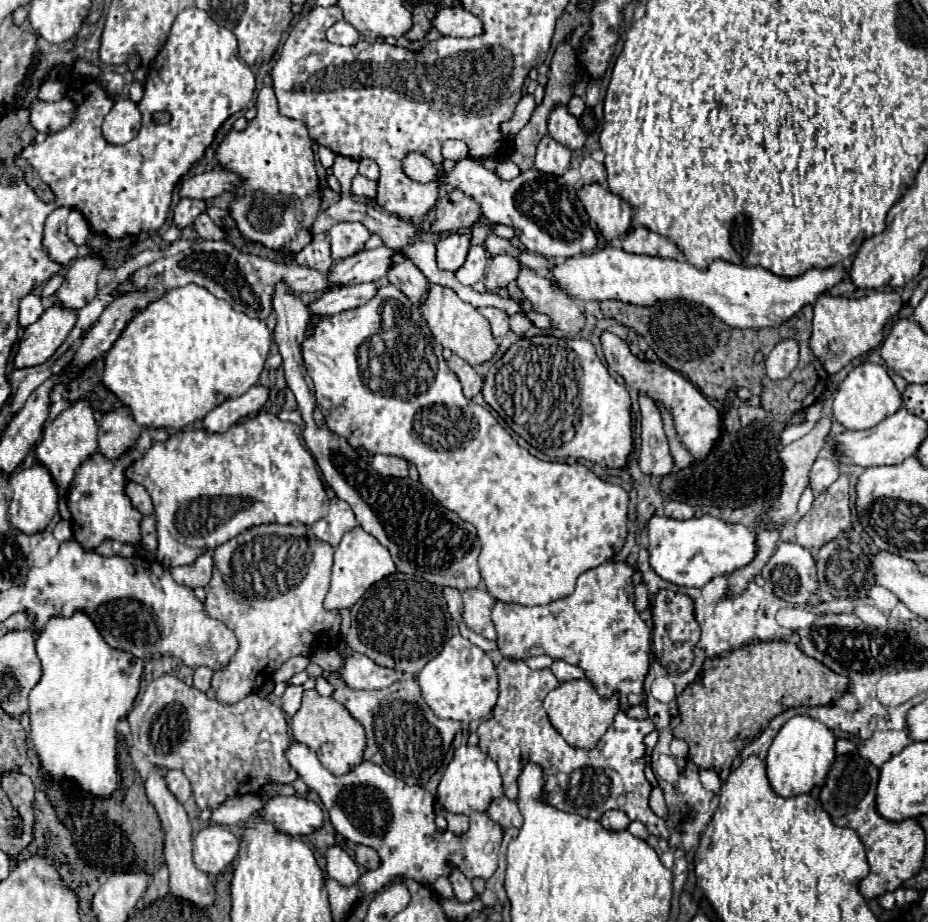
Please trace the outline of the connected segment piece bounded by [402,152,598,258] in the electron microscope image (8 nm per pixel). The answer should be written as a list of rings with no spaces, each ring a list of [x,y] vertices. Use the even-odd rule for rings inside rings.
[[[408,154],[402,162],[404,174],[414,182],[444,182],[460,188],[466,196],[480,202],[484,216],[494,224],[506,224],[516,230],[518,240],[526,250],[542,254],[546,258],[570,258],[596,248],[596,232],[590,226],[584,206],[576,198],[576,190],[564,182],[560,176],[544,174],[540,170],[526,170],[518,178],[506,182],[494,172],[486,170],[474,158],[464,158],[454,164],[450,172],[438,170],[430,158],[424,154]]]

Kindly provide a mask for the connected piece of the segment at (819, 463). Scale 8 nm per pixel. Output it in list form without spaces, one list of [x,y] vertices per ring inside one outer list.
[[[818,458],[810,470],[810,486],[812,486],[814,494],[820,494],[822,490],[826,490],[838,478],[838,474],[840,474],[840,470],[838,470],[836,460]]]

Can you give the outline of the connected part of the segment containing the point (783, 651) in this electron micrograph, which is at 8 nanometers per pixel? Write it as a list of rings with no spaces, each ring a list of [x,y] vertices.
[[[754,642],[746,648],[738,648],[722,658],[708,658],[704,662],[702,672],[698,678],[676,698],[678,702],[678,718],[680,724],[674,728],[674,736],[688,742],[690,752],[688,758],[694,766],[702,770],[714,770],[718,776],[726,778],[734,760],[738,758],[740,748],[746,746],[746,740],[758,736],[762,732],[762,726],[780,714],[786,708],[792,706],[824,706],[830,704],[838,696],[842,696],[848,688],[848,678],[838,676],[832,670],[828,670],[822,662],[806,656],[802,650],[798,650],[794,644],[788,642]]]

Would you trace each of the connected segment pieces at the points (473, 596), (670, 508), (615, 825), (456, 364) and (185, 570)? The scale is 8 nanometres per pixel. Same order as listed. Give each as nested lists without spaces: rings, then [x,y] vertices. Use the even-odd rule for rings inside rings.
[[[466,590],[464,592],[464,622],[476,634],[482,634],[488,640],[496,640],[496,628],[490,618],[496,598],[484,590]]]
[[[668,502],[664,506],[664,516],[676,518],[676,520],[688,520],[694,516],[694,508],[684,502]]]
[[[608,810],[602,818],[600,818],[600,824],[606,828],[606,830],[626,830],[630,820],[628,816],[622,812],[622,810]]]
[[[452,356],[452,358],[448,360],[448,366],[450,366],[450,370],[458,376],[460,384],[462,384],[462,388],[464,388],[464,396],[466,396],[466,398],[474,398],[478,392],[482,392],[484,380],[474,372],[474,368],[472,368],[466,360],[462,360],[460,356]]]
[[[206,550],[202,556],[196,558],[196,562],[192,562],[188,566],[172,568],[172,576],[178,584],[190,586],[190,588],[206,586],[210,582],[210,576],[212,576],[212,566],[214,566],[212,550]]]

